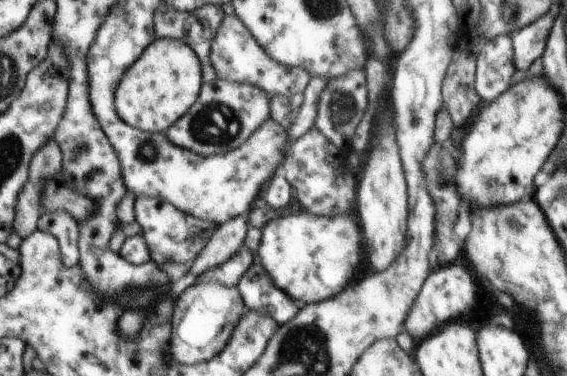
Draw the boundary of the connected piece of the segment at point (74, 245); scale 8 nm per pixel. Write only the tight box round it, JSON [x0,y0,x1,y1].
[38,211,80,267]

